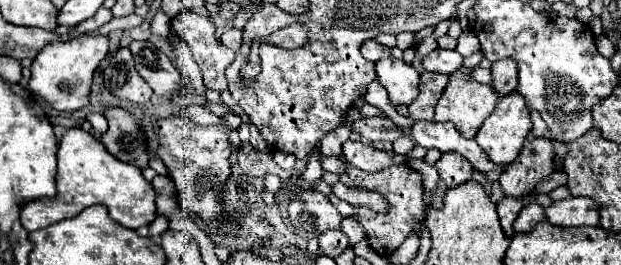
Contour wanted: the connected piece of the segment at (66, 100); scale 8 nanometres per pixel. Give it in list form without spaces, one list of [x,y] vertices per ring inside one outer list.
[[[81,35],[71,41],[57,41],[45,45],[33,65],[29,89],[49,101],[59,111],[75,111],[87,105],[87,95],[91,89],[91,79],[101,63],[101,59],[109,53],[109,37],[107,35]]]

